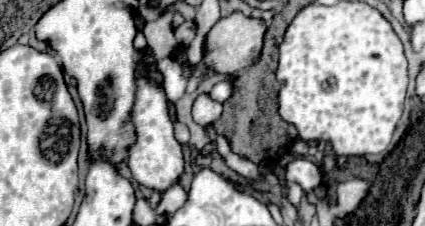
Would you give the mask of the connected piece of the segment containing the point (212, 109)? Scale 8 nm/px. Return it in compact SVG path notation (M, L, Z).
M201 94L195 104L193 104L193 120L199 124L199 126L209 126L213 124L219 116L221 116L221 110L223 106L215 100L211 100L207 94Z

